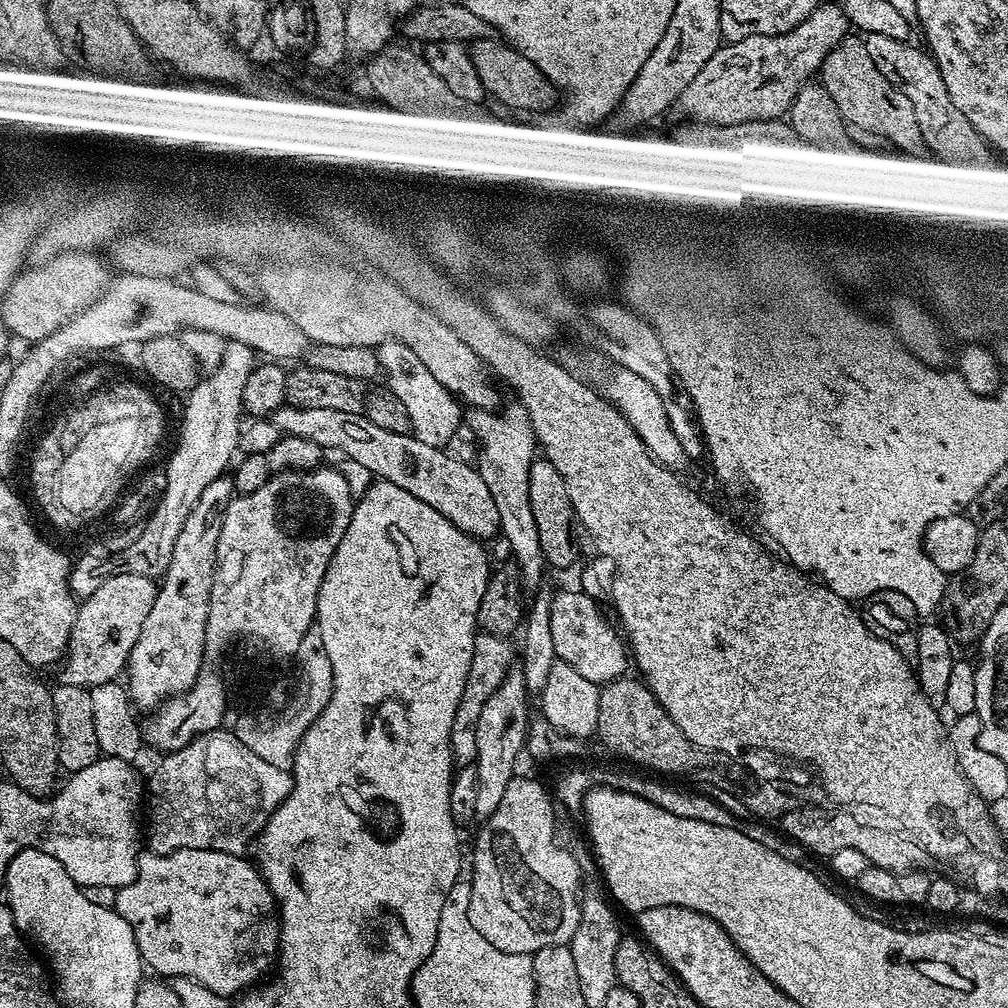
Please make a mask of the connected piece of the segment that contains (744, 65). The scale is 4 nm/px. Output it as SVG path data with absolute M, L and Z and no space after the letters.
M821 3L786 34L749 35L725 43L684 88L676 108L699 125L740 125L781 117L791 107L797 90L819 71L828 52L849 30L848 18L839 5Z

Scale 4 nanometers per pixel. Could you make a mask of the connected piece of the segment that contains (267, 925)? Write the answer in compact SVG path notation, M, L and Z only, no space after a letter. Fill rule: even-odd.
M148 850L139 857L134 882L119 889L114 911L130 926L140 959L156 971L153 973L192 979L216 996L228 998L251 989L271 964L273 967L280 947L278 905L263 876L246 861L212 850L178 850L165 856Z

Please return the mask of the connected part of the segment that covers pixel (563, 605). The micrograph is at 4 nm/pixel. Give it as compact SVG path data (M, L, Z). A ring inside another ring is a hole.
M576 589L552 596L549 603L548 632L553 655L561 663L574 665L576 671L594 686L619 679L625 666L628 666L623 652L623 641L617 636L615 627L605 618L596 601L582 590Z

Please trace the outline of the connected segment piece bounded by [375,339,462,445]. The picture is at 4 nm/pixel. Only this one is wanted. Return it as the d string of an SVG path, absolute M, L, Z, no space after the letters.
M394 339L387 340L386 342L377 345L375 351L379 369L384 374L386 372L386 382L389 386L387 389L391 393L394 393L396 400L401 402L402 407L408 416L409 423L412 425L414 436L417 439L424 443L435 445L442 434L448 431L454 432L457 430L459 422L460 424L462 422L462 416L460 420L460 408L457 402L452 400L454 399L454 396L451 389L448 389L444 384L438 382L438 380L434 378L434 374L431 374L429 368L425 366L425 363L414 354L414 350L411 350L411 348L401 342L401 340Z

